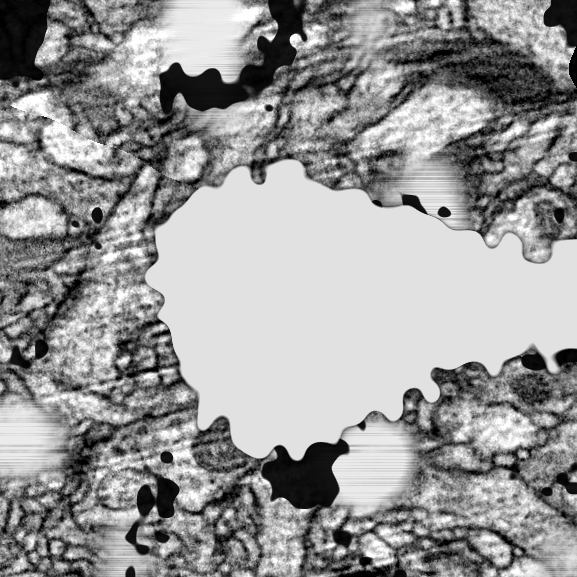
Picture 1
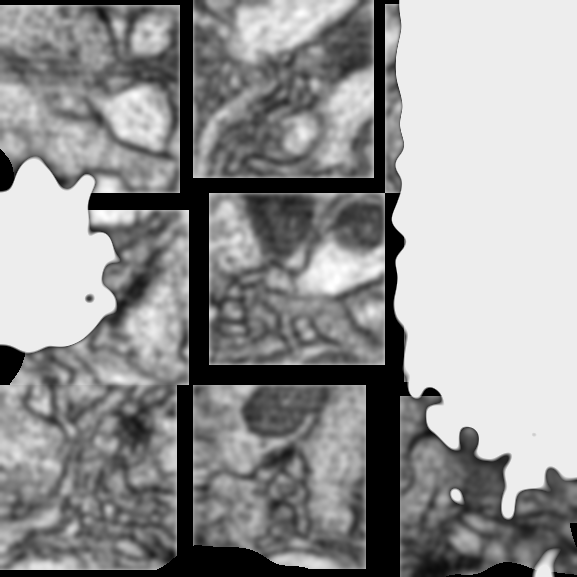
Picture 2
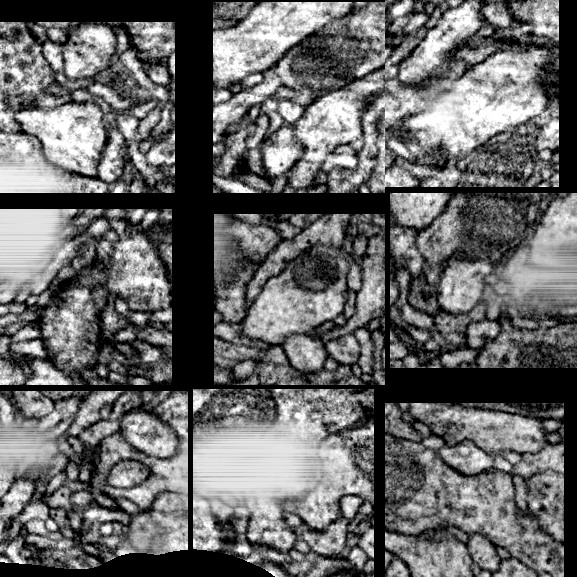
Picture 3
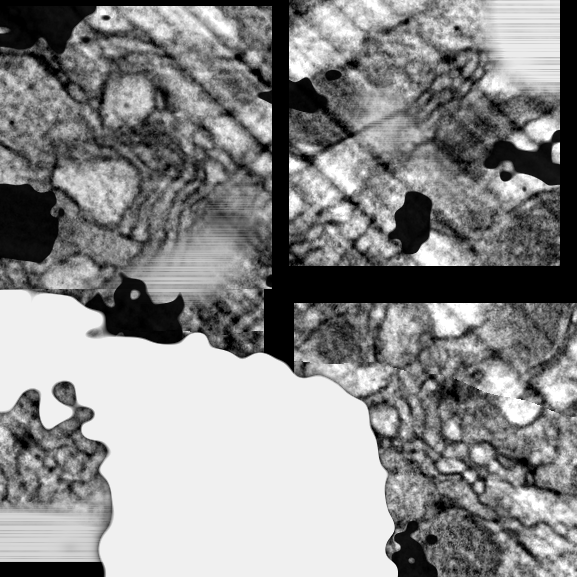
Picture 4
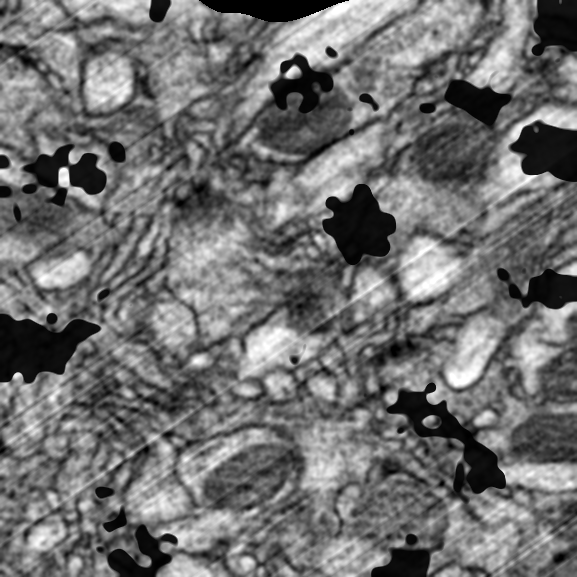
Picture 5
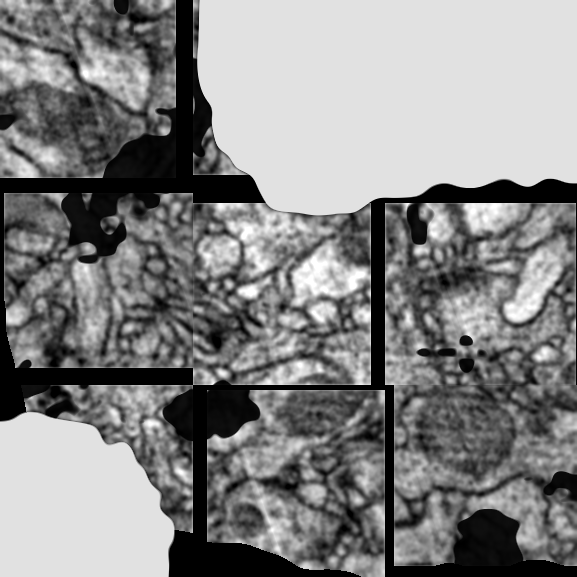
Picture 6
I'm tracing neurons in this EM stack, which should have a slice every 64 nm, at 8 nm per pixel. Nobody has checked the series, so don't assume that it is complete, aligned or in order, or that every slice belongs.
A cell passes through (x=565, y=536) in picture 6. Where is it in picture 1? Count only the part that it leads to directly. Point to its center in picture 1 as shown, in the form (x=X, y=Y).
(x=495, y=550)

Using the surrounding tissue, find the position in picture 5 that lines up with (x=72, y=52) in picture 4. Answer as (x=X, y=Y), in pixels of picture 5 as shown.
(x=50, y=41)

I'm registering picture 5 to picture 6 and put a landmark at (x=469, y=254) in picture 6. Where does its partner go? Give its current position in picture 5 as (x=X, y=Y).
(x=410, y=320)

